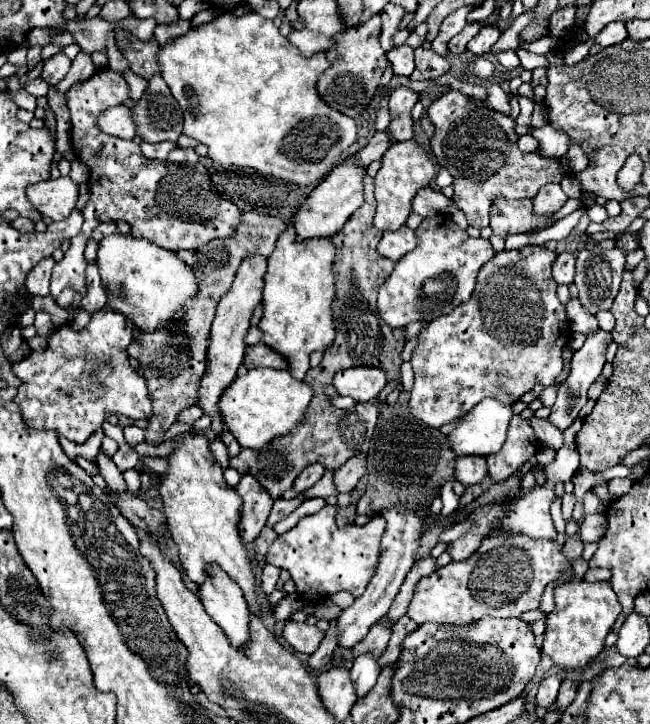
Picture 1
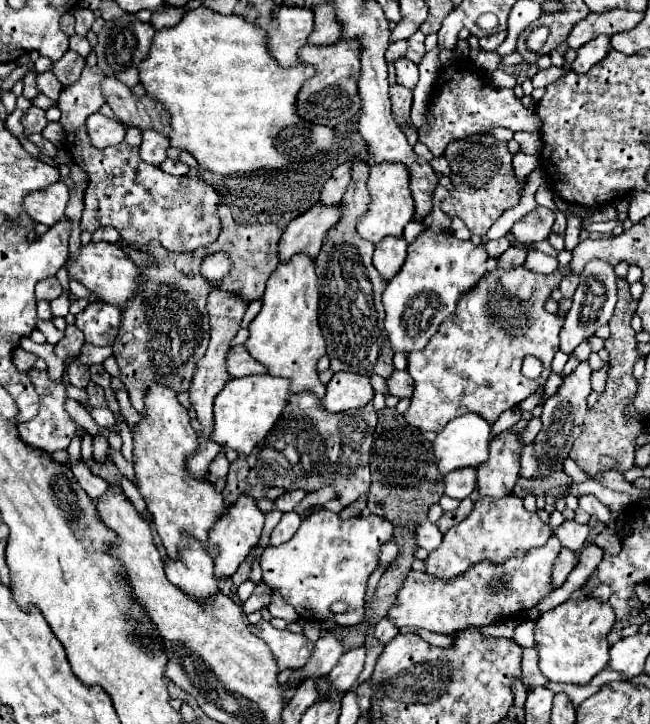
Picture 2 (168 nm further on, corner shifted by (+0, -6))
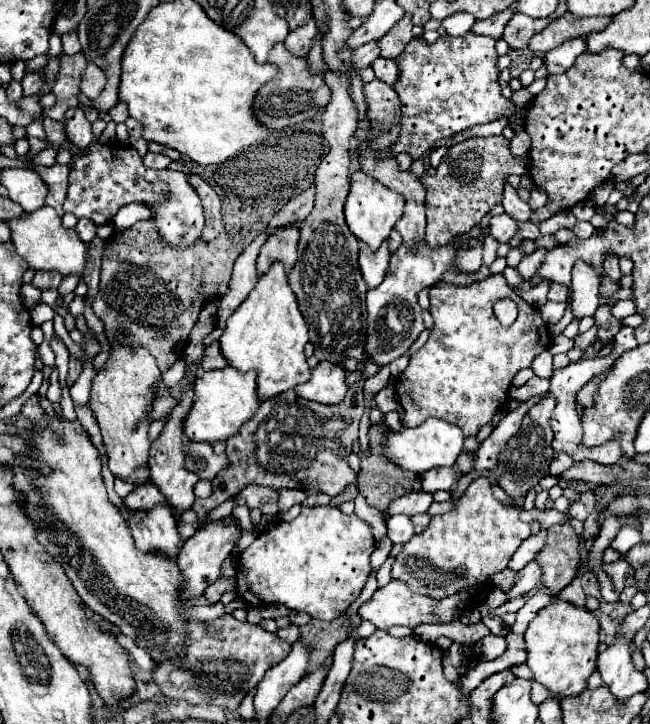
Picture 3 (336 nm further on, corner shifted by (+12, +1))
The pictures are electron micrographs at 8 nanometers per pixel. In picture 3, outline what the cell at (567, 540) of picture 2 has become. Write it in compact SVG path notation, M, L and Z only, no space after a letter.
M540 530L540 534L526 538L526 540L520 544L520 548L514 552L514 556L510 558L508 568L514 570L514 572L522 570L522 568L536 556L536 552L544 546L544 538L546 538L546 530Z

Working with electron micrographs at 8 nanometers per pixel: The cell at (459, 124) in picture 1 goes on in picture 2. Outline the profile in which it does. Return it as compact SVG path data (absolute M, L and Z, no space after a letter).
M476 133L466 139L450 141L444 151L444 157L450 163L452 189L450 195L442 201L442 211L448 217L460 217L470 233L484 237L486 231L496 223L496 219L516 207L524 193L524 183L518 181L512 169L512 153L504 141L498 141L490 133Z

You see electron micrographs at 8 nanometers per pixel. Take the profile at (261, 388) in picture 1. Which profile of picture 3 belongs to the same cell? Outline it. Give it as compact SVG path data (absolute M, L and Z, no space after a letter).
M222 368L210 372L198 372L192 380L194 402L184 418L184 434L194 442L218 442L228 440L240 426L258 410L256 398L256 372L240 372L236 368Z

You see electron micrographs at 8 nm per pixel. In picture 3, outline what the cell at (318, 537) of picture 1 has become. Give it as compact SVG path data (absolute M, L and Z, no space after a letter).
M314 506L302 508L300 516L292 522L280 522L268 532L258 534L258 538L240 554L236 572L236 592L248 604L276 602L290 610L304 610L312 618L332 620L338 618L362 592L368 574L372 572L370 554L374 550L372 528L354 514L342 514L334 506Z

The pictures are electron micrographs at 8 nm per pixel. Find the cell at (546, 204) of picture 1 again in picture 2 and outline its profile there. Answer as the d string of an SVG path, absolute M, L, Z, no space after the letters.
M538 205L534 211L530 211L526 217L522 217L518 223L514 223L512 235L522 243L542 241L550 235L554 219L556 219L556 213L552 209Z

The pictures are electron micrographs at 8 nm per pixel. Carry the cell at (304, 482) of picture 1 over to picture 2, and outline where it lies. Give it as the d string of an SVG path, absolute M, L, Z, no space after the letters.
M296 489L296 491L284 493L282 497L278 497L278 499L274 501L274 507L276 507L278 511L282 511L282 513L288 513L288 511L294 509L294 505L296 505L304 495L306 495L304 489Z

